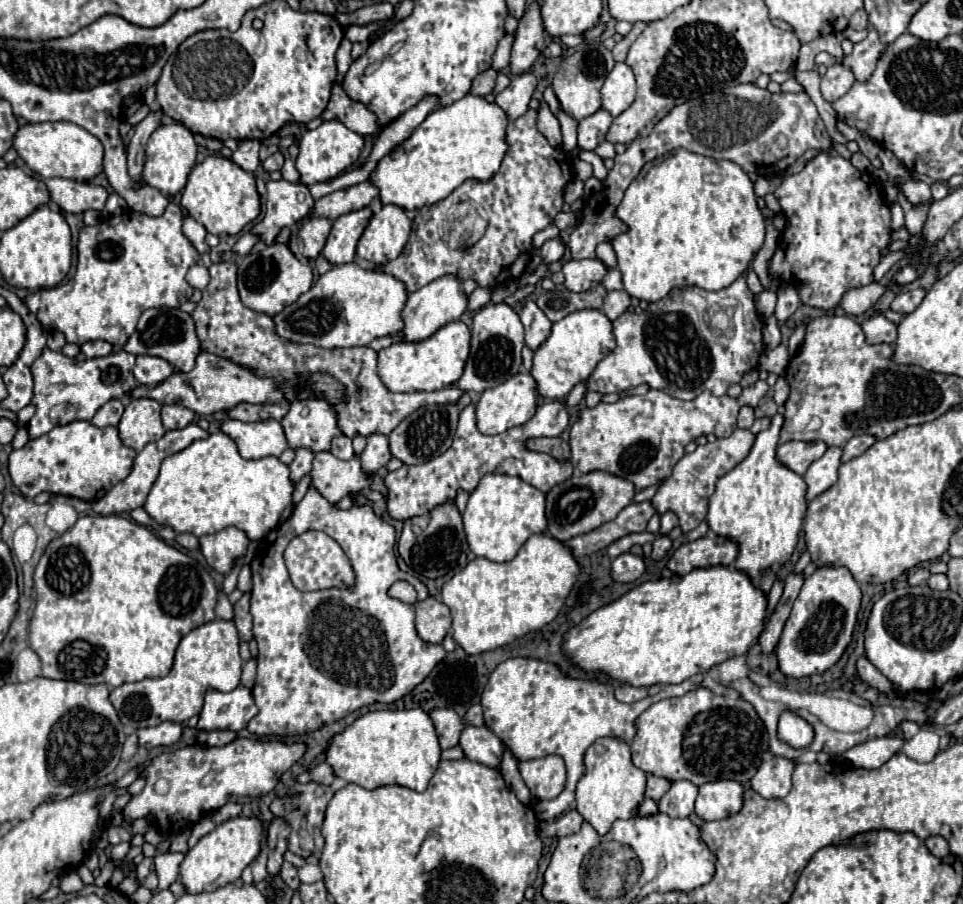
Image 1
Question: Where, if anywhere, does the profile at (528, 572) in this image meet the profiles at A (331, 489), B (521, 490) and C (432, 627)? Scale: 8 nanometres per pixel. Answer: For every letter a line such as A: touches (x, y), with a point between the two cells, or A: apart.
A: apart
B: touches (515, 555)
C: touches (449, 611)

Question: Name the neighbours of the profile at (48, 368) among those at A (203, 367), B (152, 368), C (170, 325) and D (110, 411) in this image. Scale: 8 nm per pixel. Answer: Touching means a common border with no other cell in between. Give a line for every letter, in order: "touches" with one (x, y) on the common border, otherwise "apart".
A: touches (129, 391)
B: touches (132, 370)
C: touches (128, 352)
D: touches (105, 403)

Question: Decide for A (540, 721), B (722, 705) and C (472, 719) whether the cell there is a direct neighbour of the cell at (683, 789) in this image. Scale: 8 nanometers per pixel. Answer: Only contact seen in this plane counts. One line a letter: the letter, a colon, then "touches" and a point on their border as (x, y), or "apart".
A: apart
B: touches (688, 781)
C: apart

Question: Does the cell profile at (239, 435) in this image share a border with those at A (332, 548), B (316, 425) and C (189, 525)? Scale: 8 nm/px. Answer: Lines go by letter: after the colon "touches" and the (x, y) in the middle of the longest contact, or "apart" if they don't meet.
A: apart
B: touches (284, 433)
C: touches (240, 453)

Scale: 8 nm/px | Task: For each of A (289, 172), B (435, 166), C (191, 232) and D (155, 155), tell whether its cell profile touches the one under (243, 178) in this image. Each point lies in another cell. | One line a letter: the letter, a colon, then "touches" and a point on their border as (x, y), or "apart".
A: apart
B: apart
C: touches (198, 222)
D: touches (187, 177)

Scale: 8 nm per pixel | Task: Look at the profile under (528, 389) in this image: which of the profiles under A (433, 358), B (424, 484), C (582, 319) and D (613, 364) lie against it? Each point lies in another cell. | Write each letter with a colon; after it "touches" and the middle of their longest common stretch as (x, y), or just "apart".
A: apart
B: touches (503, 431)
C: touches (534, 382)
D: apart

